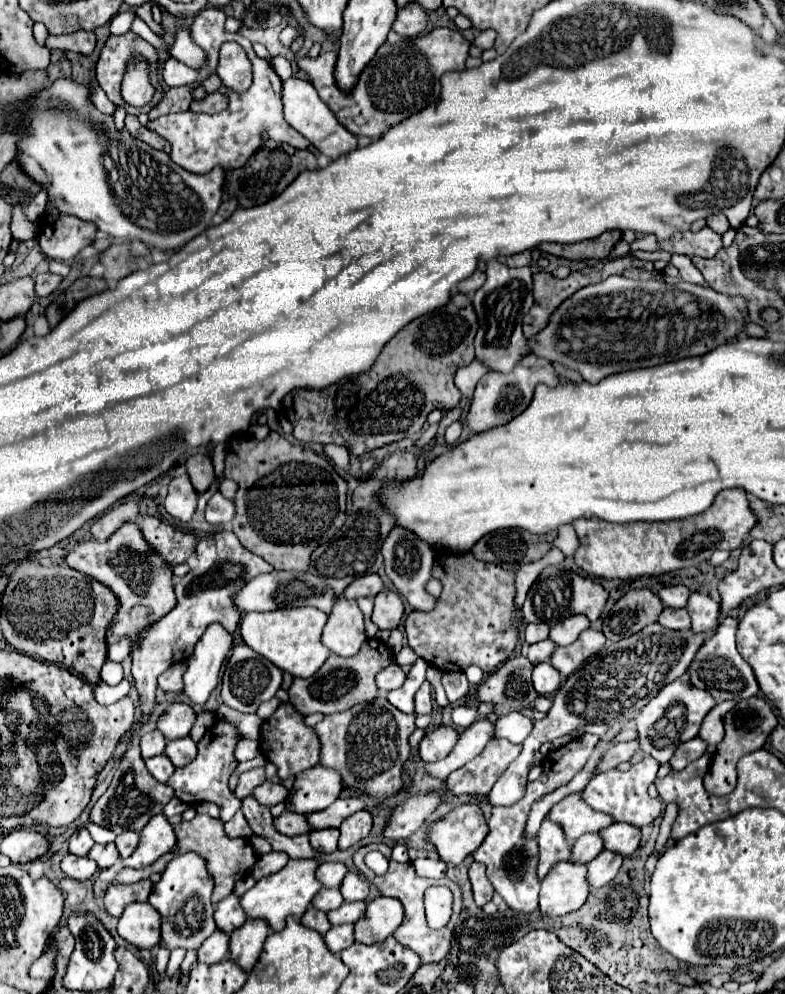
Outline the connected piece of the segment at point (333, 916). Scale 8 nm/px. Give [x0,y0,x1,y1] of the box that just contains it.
[329,902,365,926]

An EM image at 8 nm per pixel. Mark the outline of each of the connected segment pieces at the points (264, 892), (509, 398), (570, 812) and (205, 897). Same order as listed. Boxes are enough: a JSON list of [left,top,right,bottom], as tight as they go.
[[241,860,321,932],[465,354,559,436],[547,792,613,844],[149,852,215,950]]

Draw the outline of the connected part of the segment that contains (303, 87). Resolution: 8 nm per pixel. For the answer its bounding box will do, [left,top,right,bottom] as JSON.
[281,76,357,160]

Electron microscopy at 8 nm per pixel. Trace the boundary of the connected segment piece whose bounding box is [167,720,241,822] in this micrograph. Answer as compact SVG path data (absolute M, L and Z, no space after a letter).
M219 720L209 736L205 736L203 742L199 742L199 754L195 760L191 760L187 766L177 768L173 776L169 778L169 786L175 790L175 796L185 804L199 804L199 802L215 802L221 806L221 820L229 822L233 814L241 808L241 802L231 794L229 790L229 776L237 768L237 760L233 756L233 748L239 740L239 732L235 726Z

